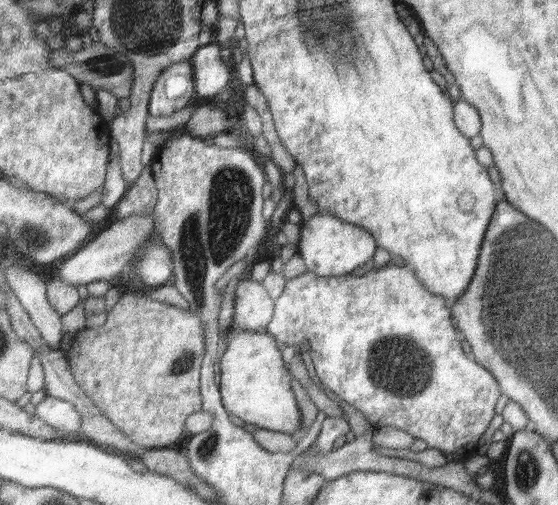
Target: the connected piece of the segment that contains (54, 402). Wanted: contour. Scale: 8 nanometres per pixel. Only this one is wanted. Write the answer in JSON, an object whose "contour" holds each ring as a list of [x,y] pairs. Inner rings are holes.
{"contour":[[[47,395],[37,405],[37,414],[47,423],[63,430],[71,439],[83,432],[83,413],[74,403]]]}

